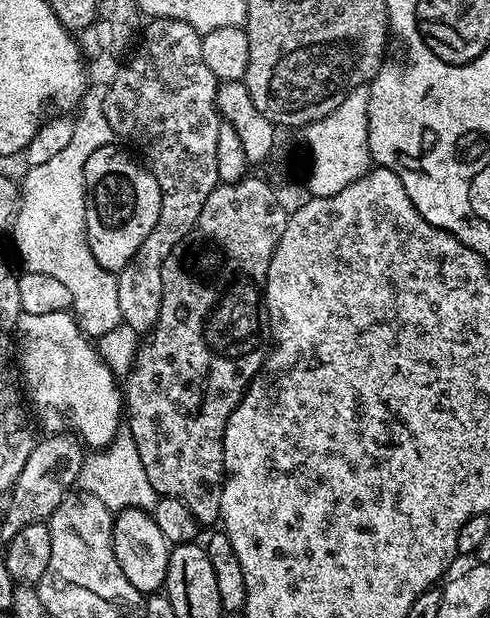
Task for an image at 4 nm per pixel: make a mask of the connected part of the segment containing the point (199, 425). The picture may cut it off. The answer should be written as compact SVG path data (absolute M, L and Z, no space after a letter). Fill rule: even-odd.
M157 352L149 354L149 360L143 358L143 376L141 369L134 364L124 379L123 410L127 415L127 432L135 440L135 448L139 448L139 460L143 460L151 488L155 488L158 495L187 504L198 523L202 527L209 526L221 517L221 487L226 475L225 429L241 397L238 394L199 394L195 392L195 384L185 384L179 376L179 366L175 366L175 362L163 362L165 356L157 362L157 358Z

